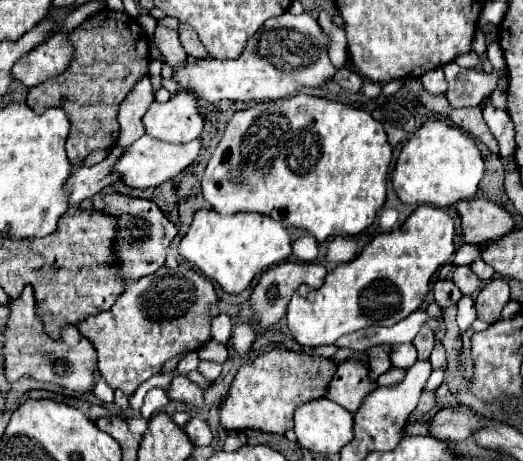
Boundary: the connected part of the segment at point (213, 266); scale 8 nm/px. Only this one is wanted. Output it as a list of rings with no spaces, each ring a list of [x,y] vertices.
[[[201,209],[179,243],[179,255],[201,269],[207,279],[217,281],[225,293],[245,291],[257,273],[283,263],[291,253],[289,231],[261,213],[221,215],[213,209]]]

